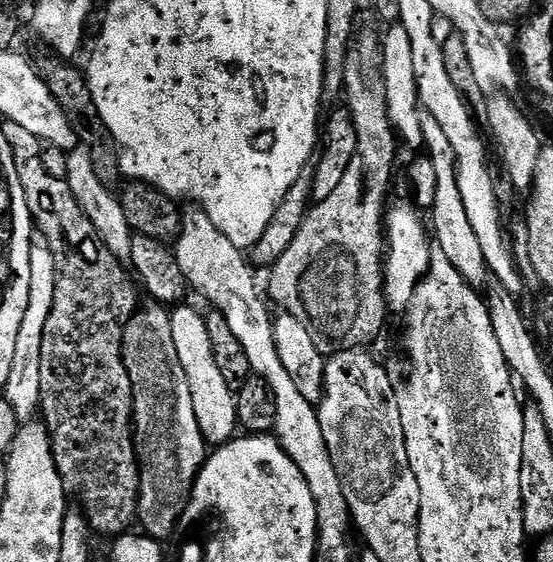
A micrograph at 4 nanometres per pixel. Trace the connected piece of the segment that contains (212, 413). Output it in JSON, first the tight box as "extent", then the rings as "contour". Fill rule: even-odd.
{"extent":[170,305,238,445],"contour":[[[178,305],[170,311],[172,341],[176,341],[176,353],[184,365],[188,385],[192,389],[192,409],[196,409],[196,421],[207,444],[221,445],[235,438],[238,422],[238,401],[235,392],[224,381],[224,373],[214,360],[212,341],[208,341],[206,315],[194,307]],[[235,427],[235,431],[234,431]]]}

